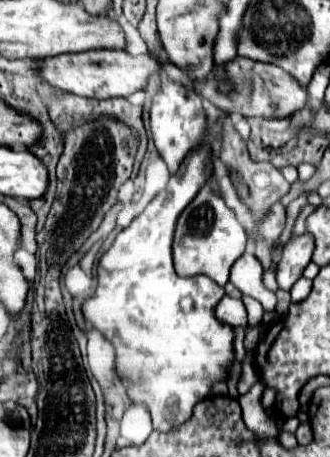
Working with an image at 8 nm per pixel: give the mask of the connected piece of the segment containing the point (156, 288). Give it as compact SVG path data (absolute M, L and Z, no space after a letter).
M198 149L198 151L192 151L192 153L184 159L184 163L182 163L182 167L178 169L178 173L170 177L170 185L168 185L164 191L160 191L160 193L150 201L150 205L144 209L144 213L142 213L140 217L136 217L136 219L130 223L130 227L126 227L126 229L122 229L122 231L118 233L118 237L116 237L116 241L112 243L112 247L100 257L100 263L98 263L98 269L96 269L98 285L96 285L94 295L88 297L88 299L82 303L82 315L84 315L86 323L88 323L90 327L94 327L96 331L100 331L100 333L114 345L114 351L116 351L116 371L118 371L122 377L126 377L126 379L130 381L130 387L128 387L130 401L132 401L132 403L140 403L140 405L144 405L144 407L150 411L150 415L152 415L152 425L154 425L154 429L160 431L160 433L170 433L172 429L180 427L186 419L190 419L190 417L192 417L194 405L200 403L200 401L204 401L204 399L212 393L212 387L214 387L218 381L226 381L226 379L228 379L230 367L232 367L232 363L234 363L234 327L224 325L224 323L218 321L216 315L214 315L216 305L218 305L220 299L224 297L224 289L222 289L220 285L216 285L212 279L202 277L202 275L200 275L200 277L182 279L182 277L176 275L174 265L172 265L172 235L174 235L176 219L178 219L180 211L194 199L194 195L198 193L198 189L204 185L204 181L206 181L206 177L208 177L208 167L206 167L208 157L206 157L206 155L210 155L210 151L200 151L200 149Z

